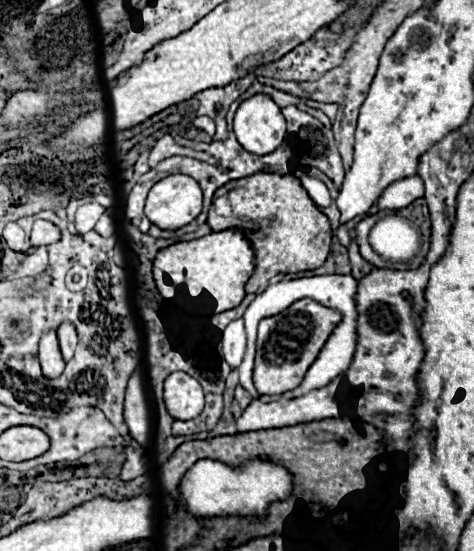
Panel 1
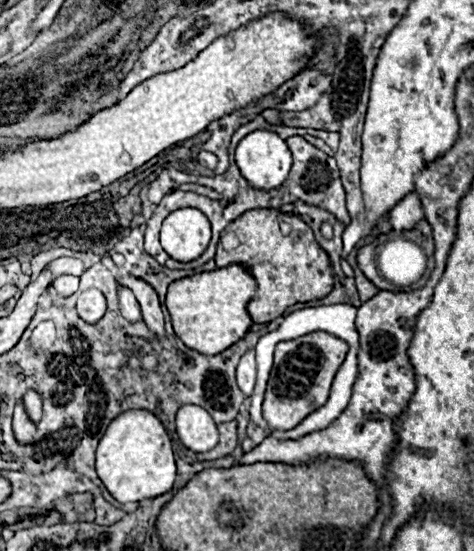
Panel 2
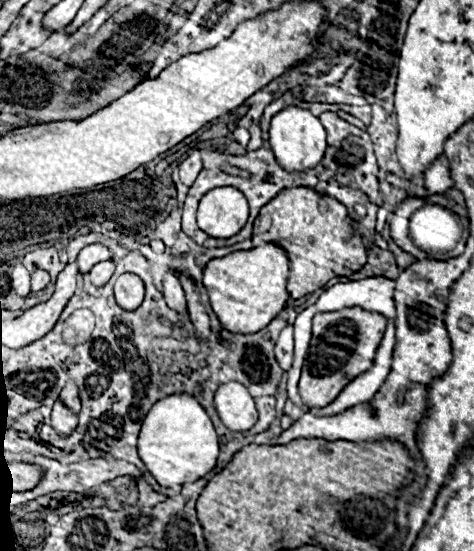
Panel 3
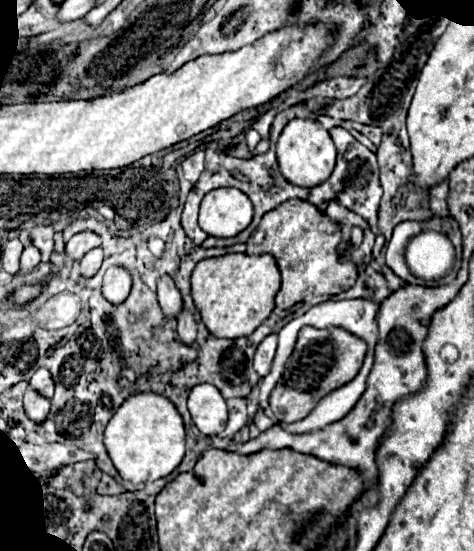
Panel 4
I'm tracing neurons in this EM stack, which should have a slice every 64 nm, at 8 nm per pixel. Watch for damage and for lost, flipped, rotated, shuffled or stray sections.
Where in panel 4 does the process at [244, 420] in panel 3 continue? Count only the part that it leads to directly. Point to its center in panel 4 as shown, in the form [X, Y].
[210, 415]

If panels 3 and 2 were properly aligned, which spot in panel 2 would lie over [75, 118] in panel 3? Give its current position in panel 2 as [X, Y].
[42, 135]

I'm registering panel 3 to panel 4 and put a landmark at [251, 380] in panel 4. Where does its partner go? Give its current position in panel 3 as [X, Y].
[272, 373]

